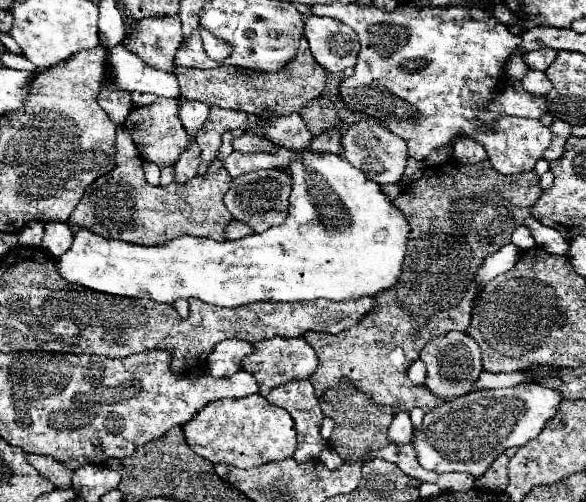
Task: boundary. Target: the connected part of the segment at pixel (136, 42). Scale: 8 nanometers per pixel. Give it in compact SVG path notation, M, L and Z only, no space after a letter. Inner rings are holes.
M152 16L138 22L138 32L126 36L122 46L138 54L142 62L152 68L162 68L166 72L174 70L172 60L178 44L182 42L182 28L178 16Z

